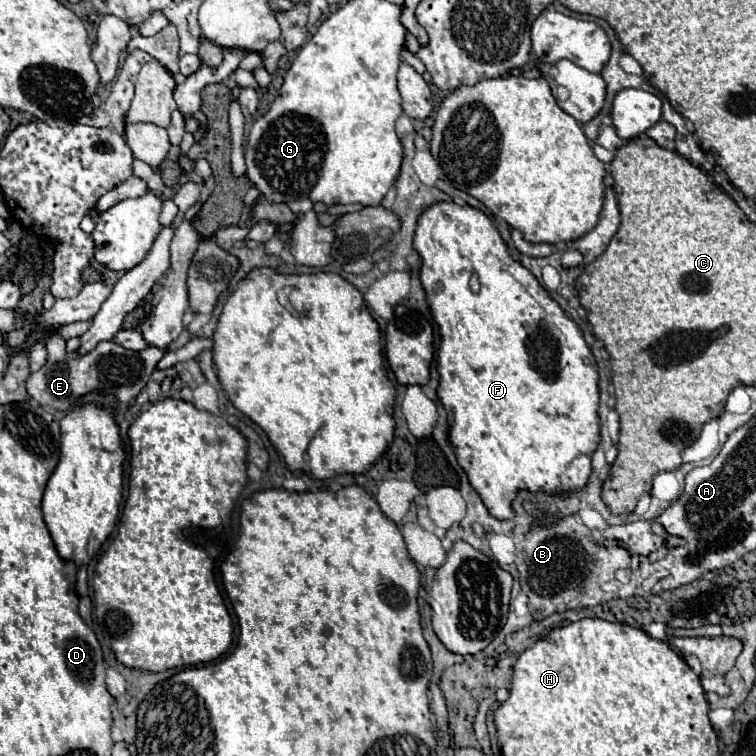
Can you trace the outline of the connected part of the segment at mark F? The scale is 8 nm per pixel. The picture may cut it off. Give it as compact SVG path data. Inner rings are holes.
M437 201L431 207L427 207L417 221L417 229L415 229L415 237L413 237L413 249L419 253L421 257L421 271L419 271L419 279L421 285L427 293L427 301L429 301L429 309L431 315L435 319L435 323L439 325L439 333L441 333L441 345L437 351L437 371L439 371L439 389L437 389L437 397L441 401L441 405L447 411L449 417L449 441L455 449L457 461L459 465L467 471L469 475L469 483L475 487L475 491L481 495L483 503L487 505L489 513L495 519L511 519L513 517L513 509L511 509L511 501L517 495L519 489L529 489L529 491L549 491L549 493L569 493L571 489L583 487L591 475L591 455L599 445L599 417L597 417L597 409L599 409L599 389L597 389L597 365L595 359L583 339L581 329L577 327L577 323L573 319L569 319L563 309L547 295L547 291L537 283L537 279L533 277L531 271L527 271L519 261L515 261L509 251L507 245L503 243L499 231L493 227L493 223L489 221L489 217L475 209L475 207L461 207L453 201ZM471 269L475 269L479 273L479 293L471 293L469 289L469 277L471 277Z

